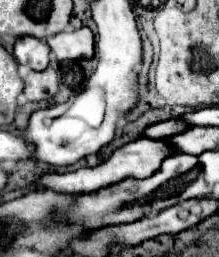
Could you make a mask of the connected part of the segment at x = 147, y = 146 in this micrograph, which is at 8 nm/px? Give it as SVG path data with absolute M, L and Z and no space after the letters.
M138 138L122 148L118 148L108 160L104 160L102 164L94 166L94 168L80 168L76 172L68 172L68 174L46 174L40 180L40 186L56 190L56 192L74 192L74 194L84 194L84 192L96 192L100 188L118 184L126 178L148 178L152 176L156 170L160 170L162 160L166 160L168 156L176 154L178 150L168 142L168 140L152 140L152 138Z

